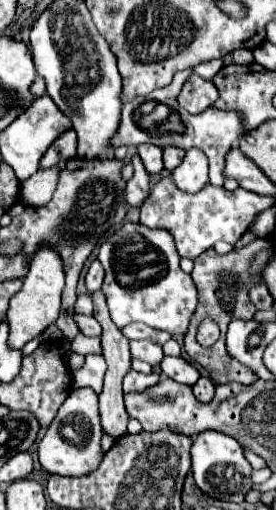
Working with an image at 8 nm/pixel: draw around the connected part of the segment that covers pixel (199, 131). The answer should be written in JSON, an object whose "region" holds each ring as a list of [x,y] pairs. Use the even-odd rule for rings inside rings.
{"region":[[[186,69],[174,75],[174,81],[164,87],[164,89],[156,89],[144,97],[136,97],[134,101],[128,101],[122,109],[122,121],[120,121],[120,129],[114,135],[112,145],[142,145],[142,143],[152,143],[158,147],[182,147],[182,149],[192,149],[198,147],[206,153],[208,161],[210,161],[210,183],[214,185],[222,185],[222,165],[226,163],[226,153],[230,153],[230,149],[234,147],[234,143],[240,139],[240,135],[244,135],[244,125],[242,125],[242,113],[236,111],[224,111],[224,109],[216,109],[210,107],[204,113],[192,115],[186,113],[186,109],[182,109],[176,101],[176,93],[174,93],[174,85],[184,85],[184,81],[190,77],[192,71]],[[144,107],[146,113],[144,113]],[[156,109],[164,109],[164,113],[154,115]]]}

